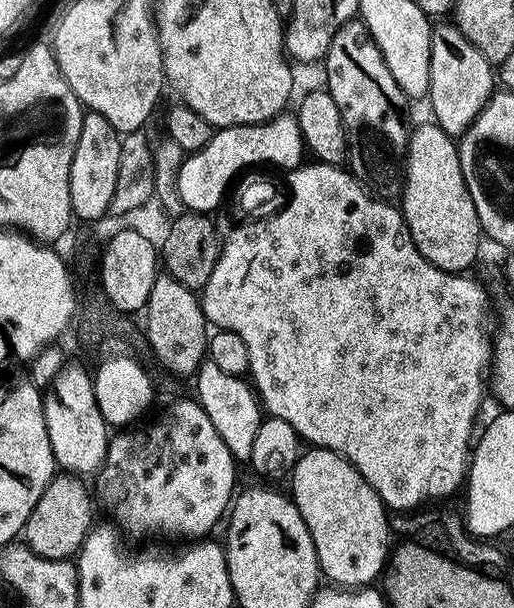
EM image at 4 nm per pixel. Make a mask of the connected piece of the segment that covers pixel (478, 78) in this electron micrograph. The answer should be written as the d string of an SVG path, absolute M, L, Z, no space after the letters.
M435 23L430 33L432 54L430 55L430 91L428 101L434 111L433 123L455 138L461 137L468 126L484 110L496 91L496 72L484 53L476 50L468 38L453 23Z

